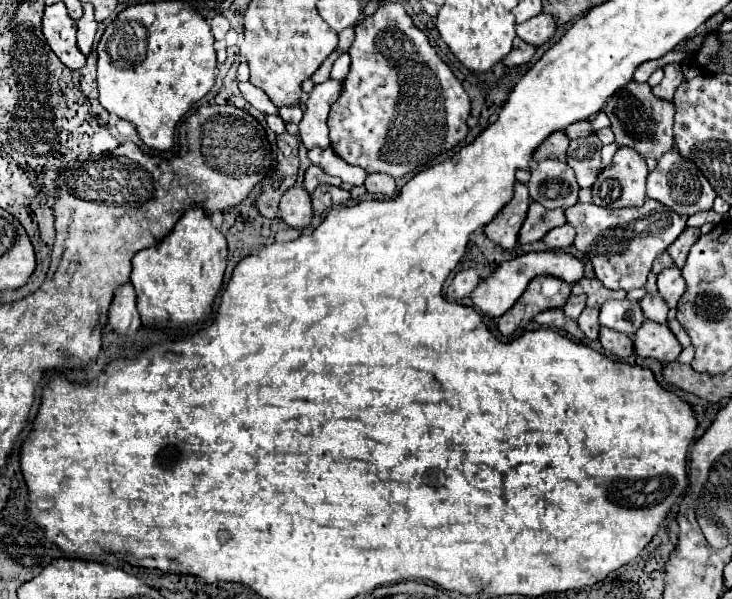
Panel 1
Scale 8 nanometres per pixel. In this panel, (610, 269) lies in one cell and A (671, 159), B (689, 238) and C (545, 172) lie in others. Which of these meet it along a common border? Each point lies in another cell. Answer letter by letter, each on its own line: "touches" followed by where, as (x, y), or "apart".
A: touches (667, 207)
B: touches (675, 240)
C: touches (571, 205)

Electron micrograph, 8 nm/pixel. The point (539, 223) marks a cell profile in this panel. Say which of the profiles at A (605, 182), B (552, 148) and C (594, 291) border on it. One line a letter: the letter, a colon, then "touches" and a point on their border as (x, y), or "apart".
A: apart
B: apart
C: apart

